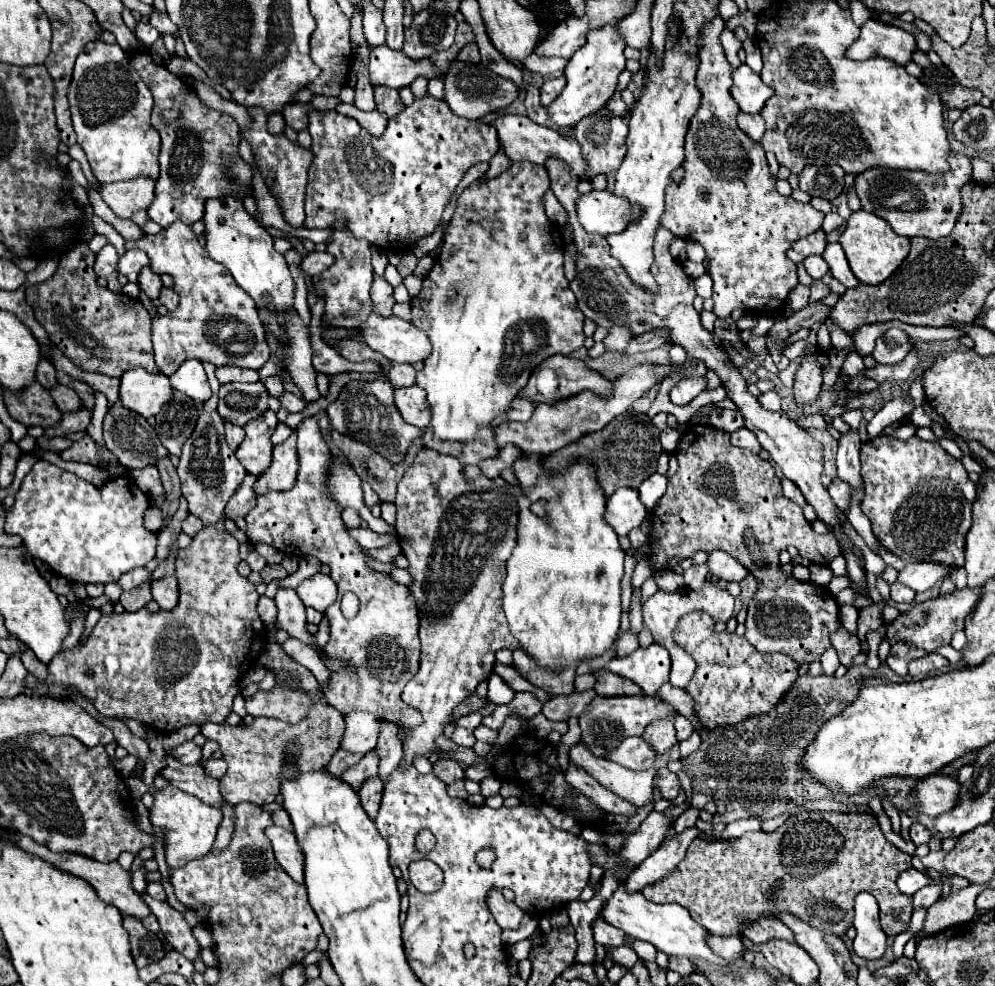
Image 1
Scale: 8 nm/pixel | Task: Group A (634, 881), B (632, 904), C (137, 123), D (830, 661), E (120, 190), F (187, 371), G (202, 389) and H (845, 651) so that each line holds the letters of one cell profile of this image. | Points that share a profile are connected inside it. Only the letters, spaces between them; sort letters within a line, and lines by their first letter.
A
B
C
D
E
F G
H

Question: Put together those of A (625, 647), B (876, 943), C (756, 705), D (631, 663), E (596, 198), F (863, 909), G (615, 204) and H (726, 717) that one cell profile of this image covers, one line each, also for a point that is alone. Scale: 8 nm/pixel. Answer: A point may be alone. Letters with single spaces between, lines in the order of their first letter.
A
B F
C H
D
E G

